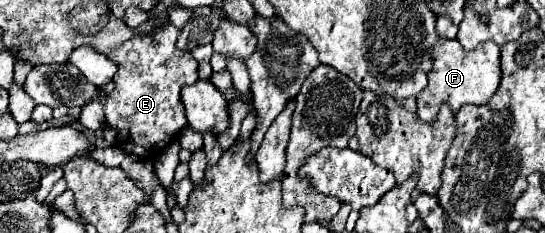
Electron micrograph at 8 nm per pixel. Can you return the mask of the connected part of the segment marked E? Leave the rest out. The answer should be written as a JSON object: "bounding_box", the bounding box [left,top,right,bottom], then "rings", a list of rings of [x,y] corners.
{"bounding_box":[104,20,198,157],"rings":[[[168,20],[152,35],[132,37],[108,55],[118,65],[118,71],[114,75],[116,87],[110,93],[104,113],[106,121],[118,129],[116,145],[126,153],[156,157],[186,125],[180,91],[182,87],[198,81],[198,67],[190,53],[176,49],[178,33],[180,31]]]}

